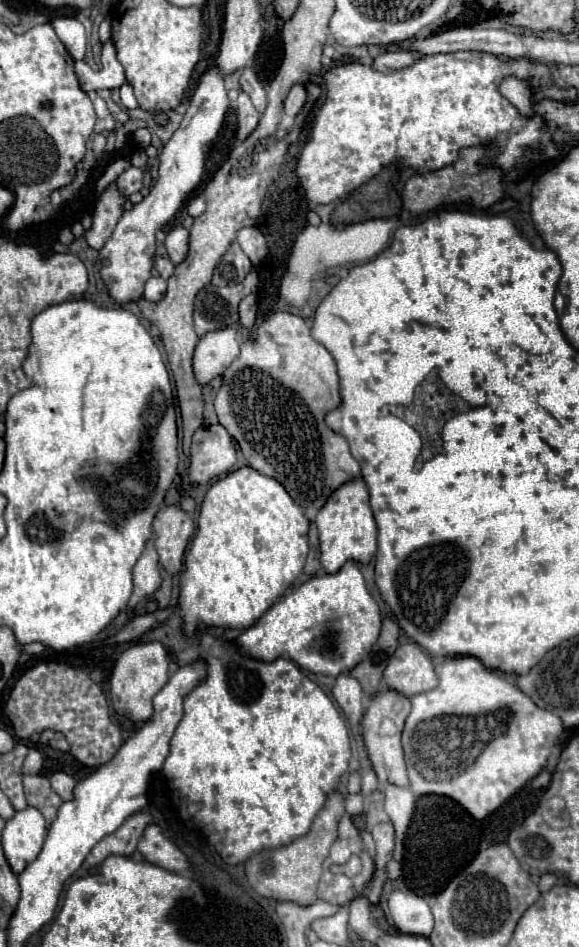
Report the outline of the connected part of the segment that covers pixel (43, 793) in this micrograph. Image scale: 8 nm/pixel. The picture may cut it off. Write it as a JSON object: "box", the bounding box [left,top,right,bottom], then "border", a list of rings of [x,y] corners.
{"box":[24,775,62,827],"border":[[[24,775],[24,791],[28,805],[40,809],[46,819],[46,825],[50,827],[56,819],[58,807],[62,805],[62,799],[50,787],[50,781],[42,775]]]}

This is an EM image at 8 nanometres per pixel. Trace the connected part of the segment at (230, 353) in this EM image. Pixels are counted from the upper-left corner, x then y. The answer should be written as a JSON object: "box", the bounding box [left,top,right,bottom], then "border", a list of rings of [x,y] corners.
{"box":[194,329,240,385],"border":[[[220,329],[200,337],[194,351],[194,377],[200,385],[210,383],[222,375],[226,367],[238,357],[240,347],[236,343],[236,329]]]}

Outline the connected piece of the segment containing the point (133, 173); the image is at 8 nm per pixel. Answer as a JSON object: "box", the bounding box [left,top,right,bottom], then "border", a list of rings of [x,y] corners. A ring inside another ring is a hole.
{"box":[116,165,144,195],"border":[[[130,165],[124,173],[120,173],[118,179],[116,179],[120,193],[132,195],[132,193],[140,191],[140,187],[142,187],[142,175],[144,175],[144,169],[134,167],[134,165]]]}

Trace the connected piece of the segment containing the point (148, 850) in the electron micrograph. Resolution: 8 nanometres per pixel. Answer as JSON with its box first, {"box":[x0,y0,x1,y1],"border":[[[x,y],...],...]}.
{"box":[138,825,188,871],"border":[[[148,825],[144,835],[138,841],[138,851],[144,857],[144,861],[154,863],[166,871],[184,871],[188,869],[186,855],[168,841],[158,825]]]}

